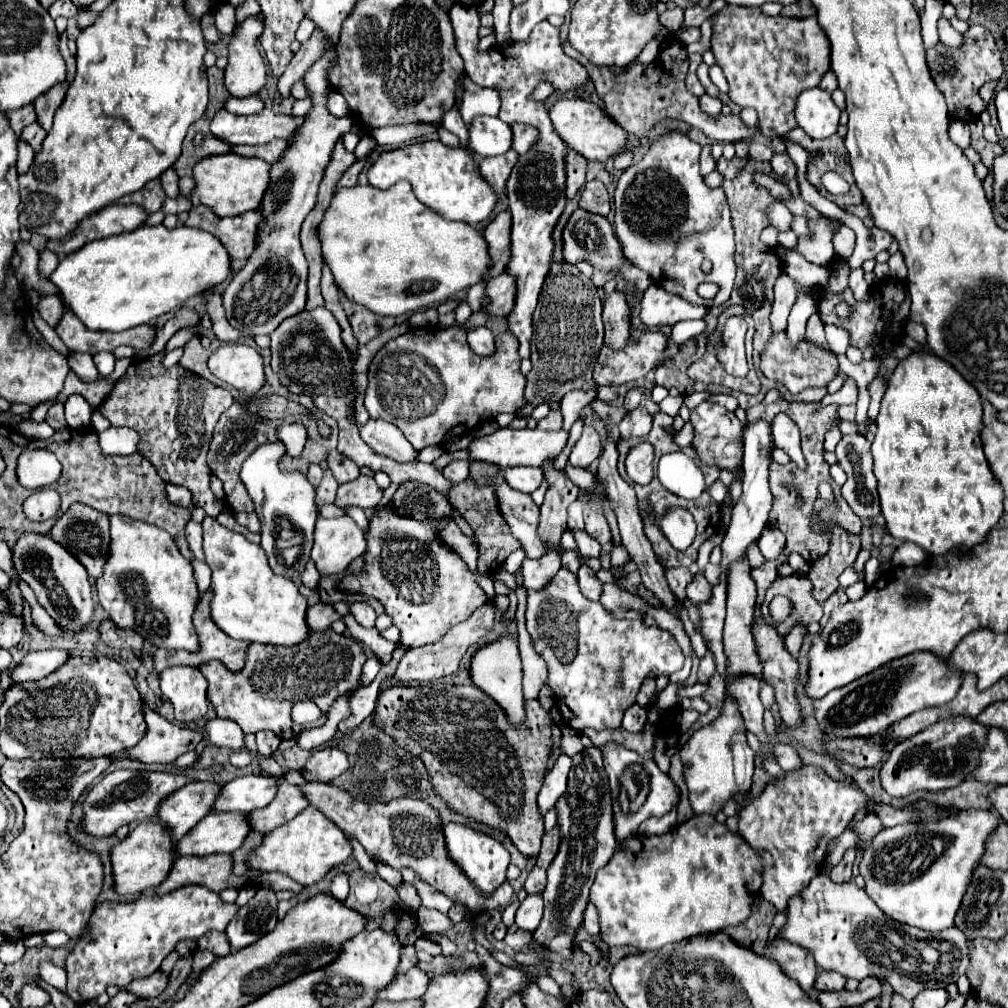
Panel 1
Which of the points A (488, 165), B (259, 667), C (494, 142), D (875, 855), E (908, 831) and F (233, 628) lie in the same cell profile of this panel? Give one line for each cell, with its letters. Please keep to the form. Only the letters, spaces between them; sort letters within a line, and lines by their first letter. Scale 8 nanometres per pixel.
A
B
C
D E
F

